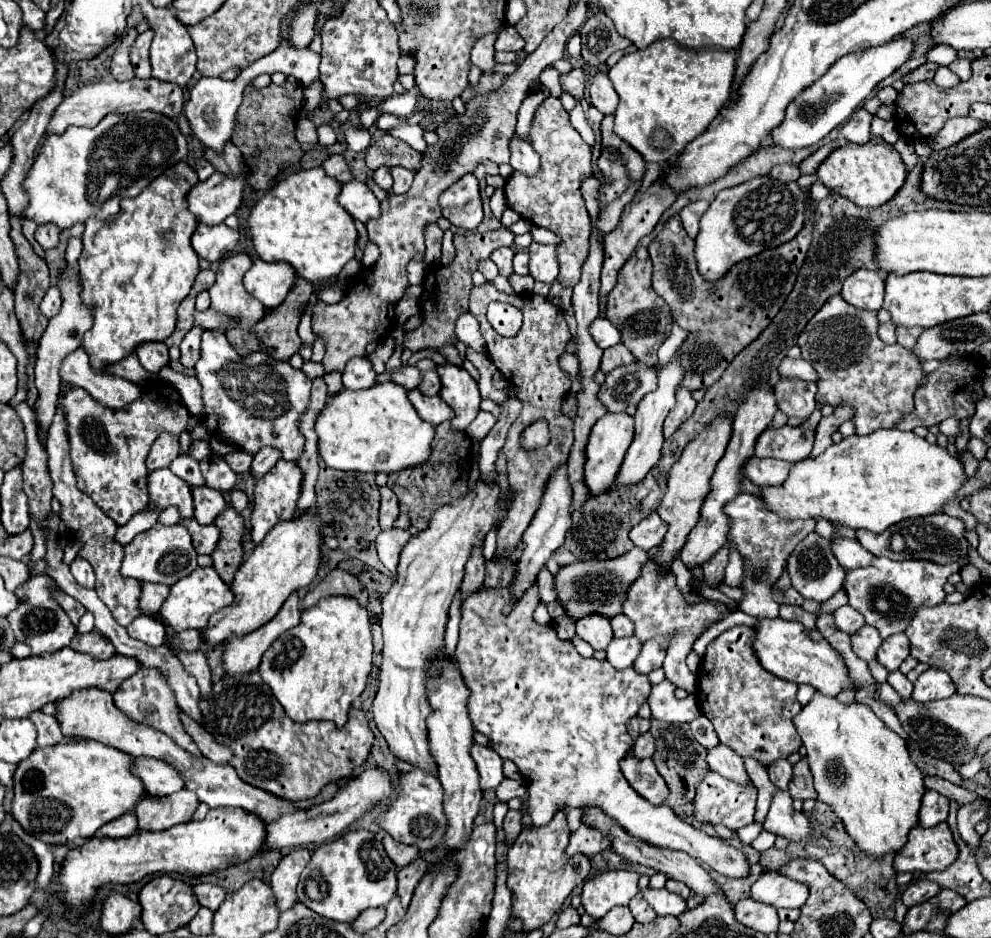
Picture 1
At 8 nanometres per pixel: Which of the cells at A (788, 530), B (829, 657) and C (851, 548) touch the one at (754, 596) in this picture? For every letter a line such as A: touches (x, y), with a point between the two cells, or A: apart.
A: touches (756, 579)
B: touches (769, 618)
C: apart

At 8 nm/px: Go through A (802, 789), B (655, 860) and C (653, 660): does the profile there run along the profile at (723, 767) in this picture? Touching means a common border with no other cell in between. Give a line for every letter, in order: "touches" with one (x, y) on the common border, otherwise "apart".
A: apart
B: apart
C: apart

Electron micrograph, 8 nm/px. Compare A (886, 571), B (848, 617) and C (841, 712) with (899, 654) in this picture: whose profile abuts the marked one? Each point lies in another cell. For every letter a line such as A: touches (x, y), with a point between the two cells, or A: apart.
A: touches (893, 633)
B: apart
C: apart

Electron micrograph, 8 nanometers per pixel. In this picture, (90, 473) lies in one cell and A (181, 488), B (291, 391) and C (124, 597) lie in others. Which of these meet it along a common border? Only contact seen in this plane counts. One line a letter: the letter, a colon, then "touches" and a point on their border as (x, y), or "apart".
A: touches (147, 491)
B: touches (206, 426)
C: touches (75, 476)

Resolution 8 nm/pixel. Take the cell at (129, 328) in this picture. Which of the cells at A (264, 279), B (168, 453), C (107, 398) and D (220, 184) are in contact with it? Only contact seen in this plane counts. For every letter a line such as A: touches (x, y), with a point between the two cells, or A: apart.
A: apart
B: apart
C: touches (89, 360)
D: touches (187, 204)

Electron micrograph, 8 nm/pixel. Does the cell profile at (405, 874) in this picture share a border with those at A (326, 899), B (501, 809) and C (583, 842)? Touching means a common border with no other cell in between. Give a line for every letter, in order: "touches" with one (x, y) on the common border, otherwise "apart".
A: touches (396, 881)
B: apart
C: apart

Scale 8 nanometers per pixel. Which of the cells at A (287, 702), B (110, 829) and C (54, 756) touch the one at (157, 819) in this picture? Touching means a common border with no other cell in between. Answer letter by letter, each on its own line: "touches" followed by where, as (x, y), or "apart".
A: apart
B: touches (135, 819)
C: touches (137, 803)

